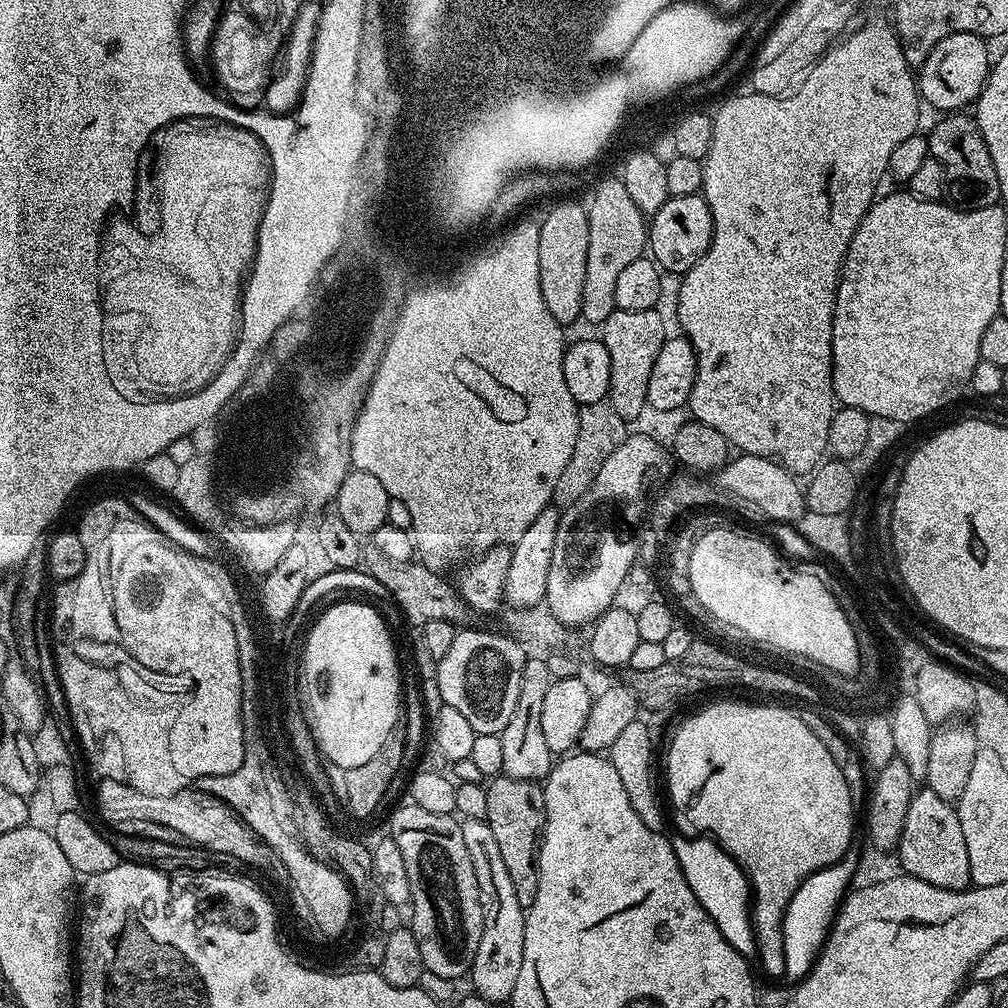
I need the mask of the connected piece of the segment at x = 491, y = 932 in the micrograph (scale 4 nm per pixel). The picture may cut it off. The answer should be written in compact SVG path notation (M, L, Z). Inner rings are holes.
M464 818L460 820L462 838L466 842L466 850L470 854L470 862L474 862L474 870L478 878L478 890L484 901L484 929L482 942L478 942L478 954L474 954L474 962L470 969L470 981L475 995L500 1006L511 1001L512 991L518 982L518 970L522 970L522 946L524 945L524 913L525 909L514 895L514 885L510 883L510 874L506 874L506 865L502 862L502 854L498 851L498 842L490 831L487 819Z

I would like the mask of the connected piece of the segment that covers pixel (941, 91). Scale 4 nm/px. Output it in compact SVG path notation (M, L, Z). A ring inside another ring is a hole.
M969 32L950 34L930 50L924 63L918 68L918 91L925 105L933 104L936 108L945 108L948 114L955 113L973 103L984 88L990 71L990 56L985 37L975 36Z

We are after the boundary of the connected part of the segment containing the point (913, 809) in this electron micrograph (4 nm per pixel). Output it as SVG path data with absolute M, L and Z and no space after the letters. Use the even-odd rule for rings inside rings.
M927 786L913 791L912 801L906 810L906 822L902 826L902 834L898 845L900 864L905 873L917 876L939 888L962 892L972 884L970 872L970 858L967 857L966 838L964 837L963 824L959 821L959 814L953 801L943 800Z

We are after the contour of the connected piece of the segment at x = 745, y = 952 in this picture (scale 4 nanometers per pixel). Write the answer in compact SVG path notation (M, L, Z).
M670 804L670 808L670 824L676 827L676 833L671 833L670 836L672 849L678 858L680 869L684 871L690 890L694 890L698 902L710 914L726 942L730 942L730 946L734 946L734 950L738 950L745 960L759 962L762 953L756 941L756 931L752 928L750 909L756 905L756 896L760 896L760 888L756 888L756 880L752 880L752 868L748 868L748 864L744 864L744 860L740 860L740 856L736 856L736 852L732 852L732 848L728 848L728 844L724 844L724 840L720 840L716 832L712 832L712 828L700 828L700 824L692 824L692 820L688 820L688 812L684 812L680 804Z

